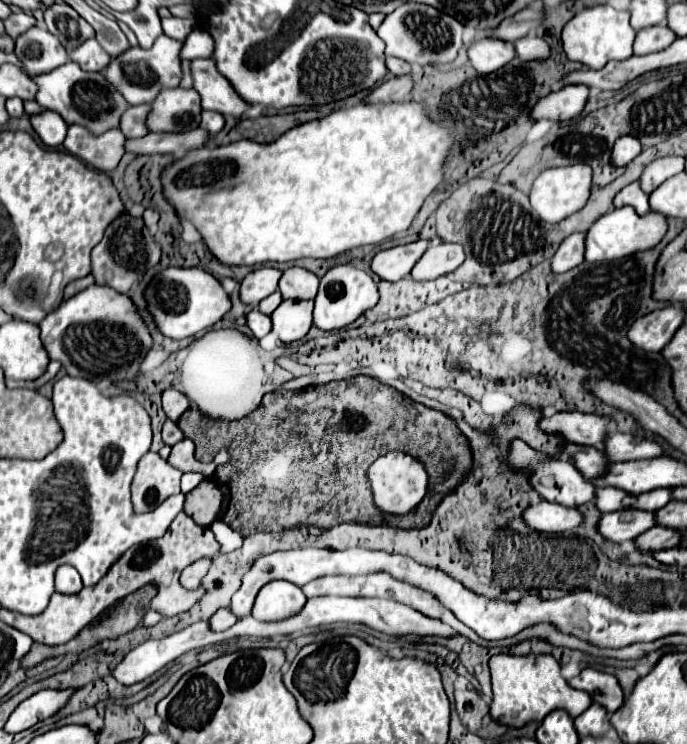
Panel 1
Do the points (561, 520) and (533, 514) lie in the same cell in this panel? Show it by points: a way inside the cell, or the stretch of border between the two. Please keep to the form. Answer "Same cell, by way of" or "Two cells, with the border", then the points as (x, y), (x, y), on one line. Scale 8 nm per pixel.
Same cell, by way of (547, 518)

